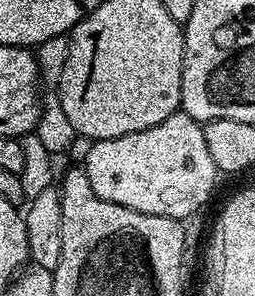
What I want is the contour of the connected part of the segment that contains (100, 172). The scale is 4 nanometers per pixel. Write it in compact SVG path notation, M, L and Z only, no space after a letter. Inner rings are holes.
M179 112L152 128L144 128L144 132L91 141L84 169L88 184L92 184L92 192L96 192L96 196L102 200L112 200L112 204L156 216L185 220L190 213L201 211L214 190L214 181L220 178L220 172L208 152L208 144L204 141L202 127L203 123L195 122L192 116Z

